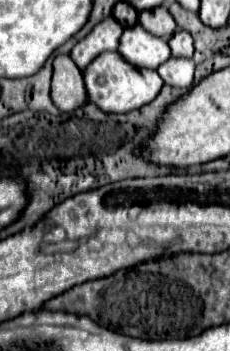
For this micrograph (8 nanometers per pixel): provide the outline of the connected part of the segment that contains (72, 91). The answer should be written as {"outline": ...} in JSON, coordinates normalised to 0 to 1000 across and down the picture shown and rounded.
{"outline":[[[248,160],[230,177],[222,285],[265,319],[317,319],[378,291],[361,211],[300,160]]]}

